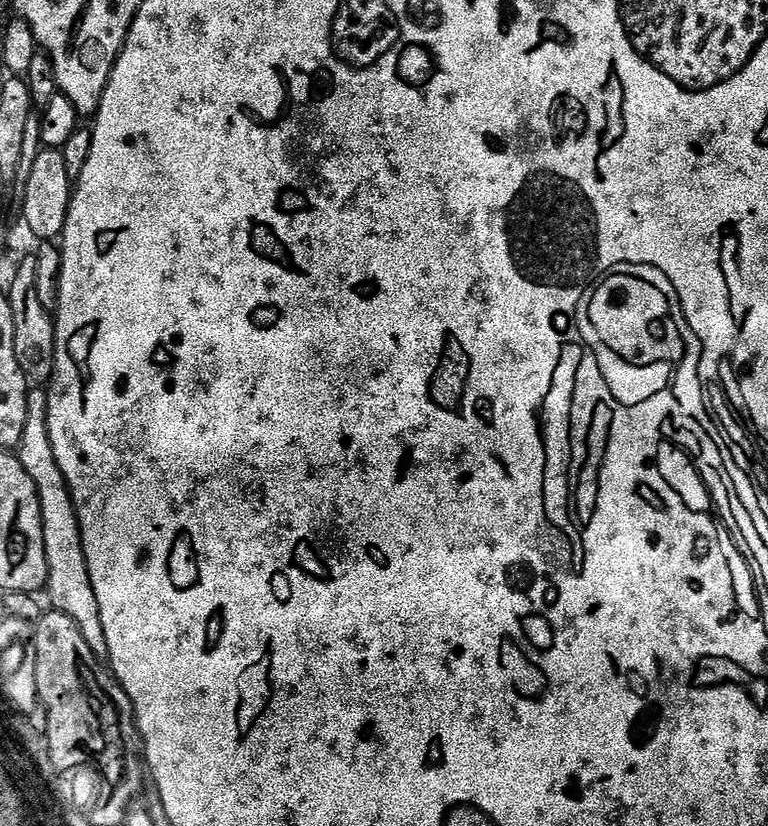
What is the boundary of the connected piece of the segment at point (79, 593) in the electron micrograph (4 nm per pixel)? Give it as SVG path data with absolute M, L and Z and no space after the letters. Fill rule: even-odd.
M36 386L28 394L26 430L22 430L22 442L18 455L26 474L34 482L40 499L40 513L44 527L44 545L48 563L48 583L46 593L52 599L51 607L66 614L82 630L82 638L101 658L107 657L106 634L102 630L102 614L98 614L98 598L94 598L94 586L90 582L90 570L84 557L84 543L80 537L80 523L76 517L76 507L72 505L72 495L68 493L68 483L58 470L54 458L54 446L50 446L50 426L48 425L48 388Z

